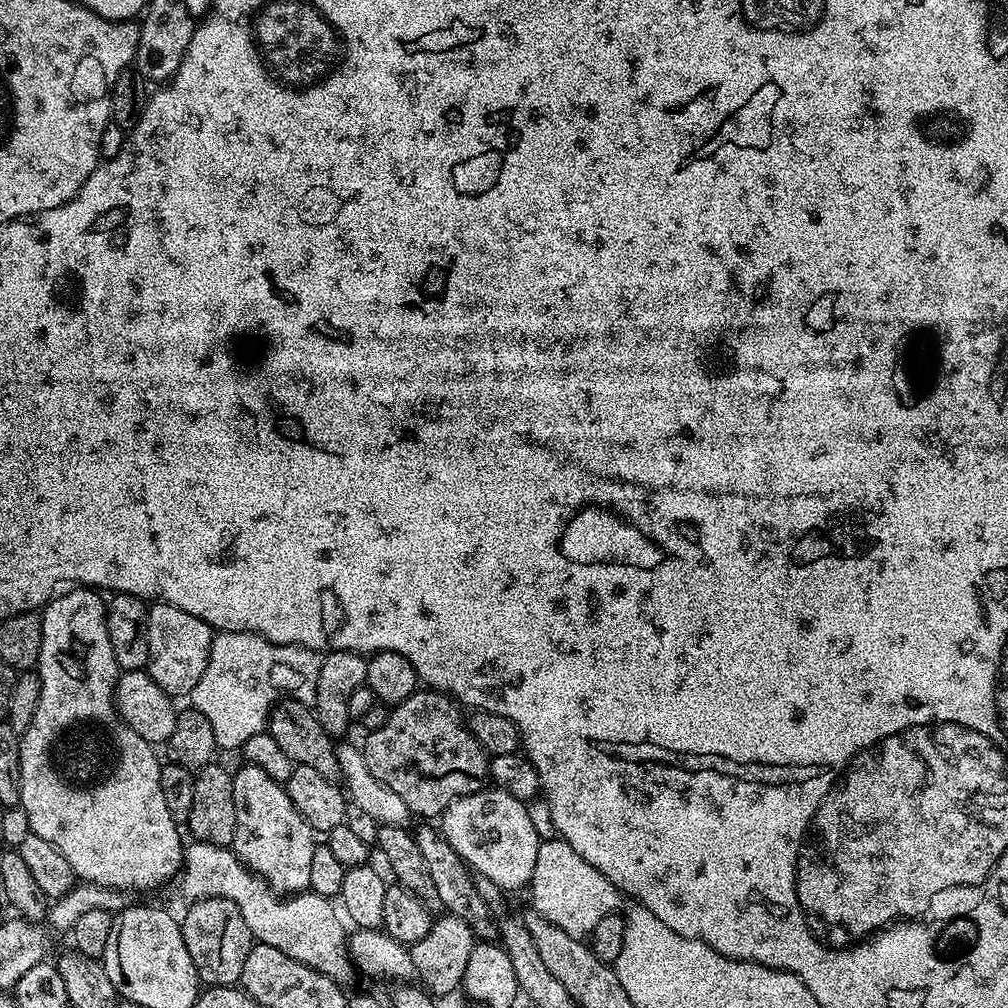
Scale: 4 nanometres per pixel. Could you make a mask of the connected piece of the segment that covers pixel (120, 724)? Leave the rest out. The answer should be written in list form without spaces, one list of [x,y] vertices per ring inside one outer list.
[[[88,586],[73,587],[73,592],[61,591],[59,594],[53,595],[52,599],[44,605],[39,613],[40,625],[42,626],[42,644],[40,653],[38,654],[38,662],[36,668],[40,677],[40,697],[38,698],[38,708],[34,710],[34,720],[30,722],[30,726],[23,732],[20,737],[20,803],[19,807],[26,810],[26,818],[30,818],[30,826],[32,827],[32,835],[38,838],[46,838],[46,842],[50,842],[50,846],[54,846],[58,850],[58,854],[62,854],[62,858],[66,858],[66,862],[70,862],[72,873],[76,875],[85,884],[97,884],[98,886],[106,886],[107,888],[119,888],[121,890],[129,890],[133,888],[136,892],[144,892],[147,888],[160,888],[168,879],[175,877],[179,873],[184,863],[185,841],[180,841],[181,829],[178,827],[176,819],[170,814],[170,810],[166,807],[166,798],[162,798],[162,786],[160,785],[160,770],[162,760],[156,757],[157,749],[146,742],[146,738],[142,738],[142,734],[134,734],[134,730],[130,730],[130,726],[125,724],[116,714],[116,682],[120,678],[122,669],[118,666],[118,662],[114,658],[114,650],[110,647],[110,634],[106,630],[106,618],[108,617],[108,609],[106,600],[99,591],[93,590]]]

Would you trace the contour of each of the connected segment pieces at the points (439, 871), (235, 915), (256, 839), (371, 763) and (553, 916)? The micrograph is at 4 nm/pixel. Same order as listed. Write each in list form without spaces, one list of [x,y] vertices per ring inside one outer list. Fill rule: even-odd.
[[[420,822],[420,825],[414,828],[414,835],[430,878],[437,887],[438,898],[442,899],[443,909],[449,915],[461,918],[466,922],[474,936],[482,940],[489,939],[491,932],[492,934],[494,932],[494,924],[492,928],[490,920],[492,912],[476,888],[472,869],[458,854],[458,850],[454,850],[454,846],[450,846],[450,842],[446,842],[443,831],[439,827],[431,828],[428,824],[431,823]]]
[[[206,898],[191,901],[187,907],[188,913],[182,916],[184,941],[201,981],[208,986],[235,985],[254,943],[238,906],[226,898]]]
[[[245,763],[244,768],[235,769],[234,814],[236,833],[230,845],[238,859],[249,870],[257,872],[278,894],[295,894],[305,891],[310,882],[310,861],[318,843],[312,827],[294,810],[288,792],[266,770]]]
[[[417,690],[410,698],[406,698],[389,711],[386,722],[378,726],[378,730],[369,732],[363,737],[365,740],[364,744],[362,743],[362,751],[371,774],[390,790],[394,790],[394,793],[406,802],[410,812],[417,817],[418,815],[420,818],[439,817],[457,798],[481,792],[489,783],[490,757],[478,743],[467,723],[462,722],[462,716],[460,720],[459,710],[461,711],[457,701],[445,693]]]
[[[559,838],[545,839],[538,850],[532,876],[544,878],[542,890],[530,890],[533,909],[551,924],[574,938],[585,939],[602,918],[613,915],[619,908],[622,894],[602,873],[590,866],[568,843]]]

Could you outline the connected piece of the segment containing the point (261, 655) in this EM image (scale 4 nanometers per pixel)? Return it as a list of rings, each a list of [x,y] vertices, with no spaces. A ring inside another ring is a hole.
[[[216,632],[212,638],[206,670],[198,686],[194,686],[190,693],[191,707],[206,714],[206,722],[210,722],[214,729],[217,749],[243,749],[246,738],[252,738],[254,734],[267,729],[272,708],[279,701],[291,698],[309,706],[315,705],[321,659],[321,653],[315,652],[313,648],[299,648],[297,644],[272,644],[252,632]]]

